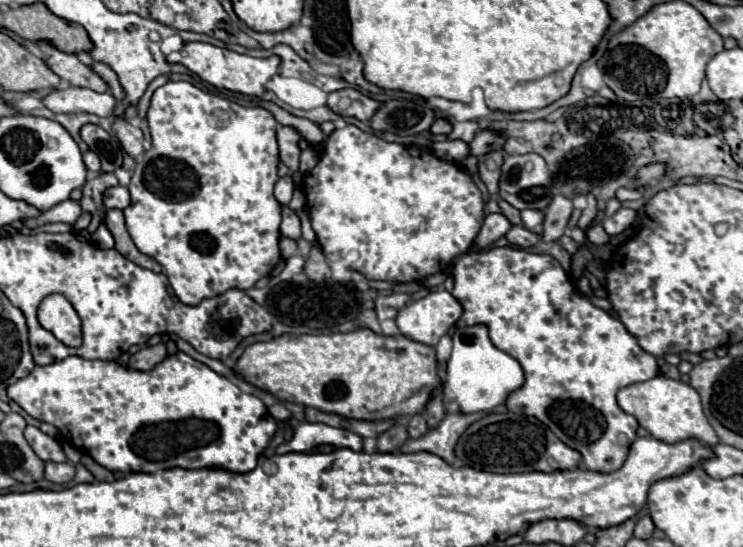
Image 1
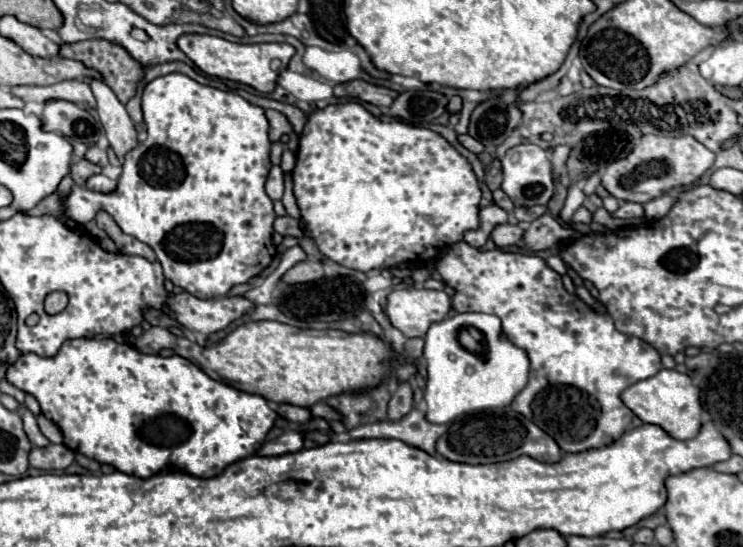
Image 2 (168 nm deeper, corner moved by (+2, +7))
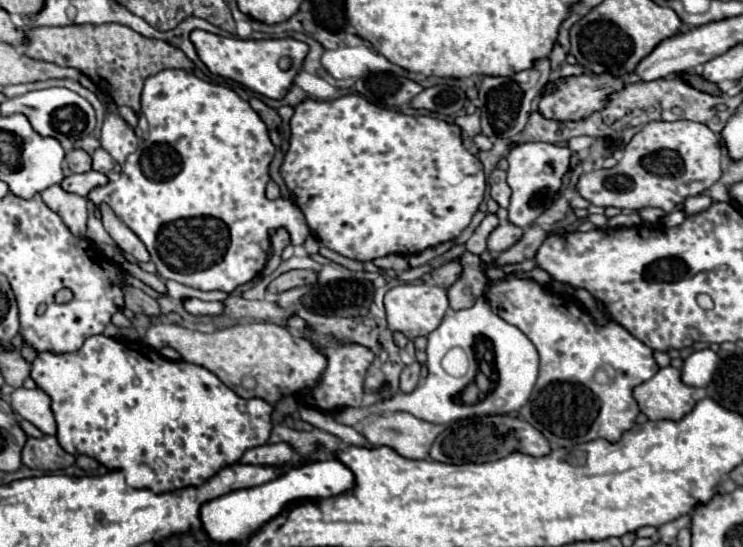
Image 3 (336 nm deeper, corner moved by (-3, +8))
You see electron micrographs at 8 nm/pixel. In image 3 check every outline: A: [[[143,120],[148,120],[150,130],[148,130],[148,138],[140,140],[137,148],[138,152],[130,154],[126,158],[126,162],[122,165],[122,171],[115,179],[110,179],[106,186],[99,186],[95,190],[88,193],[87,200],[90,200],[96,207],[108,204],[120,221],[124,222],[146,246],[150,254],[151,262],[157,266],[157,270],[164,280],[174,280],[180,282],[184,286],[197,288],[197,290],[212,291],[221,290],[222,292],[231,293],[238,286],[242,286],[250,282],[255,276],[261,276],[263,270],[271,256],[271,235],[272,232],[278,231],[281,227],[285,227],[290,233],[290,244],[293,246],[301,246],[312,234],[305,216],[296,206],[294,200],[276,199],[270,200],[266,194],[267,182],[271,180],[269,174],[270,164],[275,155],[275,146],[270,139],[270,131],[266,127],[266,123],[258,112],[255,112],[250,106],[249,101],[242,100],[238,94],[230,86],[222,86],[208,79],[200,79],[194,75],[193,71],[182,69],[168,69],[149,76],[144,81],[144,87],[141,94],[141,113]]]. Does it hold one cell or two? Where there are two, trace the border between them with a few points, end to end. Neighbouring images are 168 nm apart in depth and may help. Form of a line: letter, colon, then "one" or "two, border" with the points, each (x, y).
A: one

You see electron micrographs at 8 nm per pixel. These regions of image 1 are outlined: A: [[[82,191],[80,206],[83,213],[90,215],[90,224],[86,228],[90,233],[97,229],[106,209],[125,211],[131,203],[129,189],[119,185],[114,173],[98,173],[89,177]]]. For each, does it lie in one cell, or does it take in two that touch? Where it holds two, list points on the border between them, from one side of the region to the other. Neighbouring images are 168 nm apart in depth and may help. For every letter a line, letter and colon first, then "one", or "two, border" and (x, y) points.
A: two, border (118, 185), (109, 187), (104, 192), (103, 202), (106, 208)

